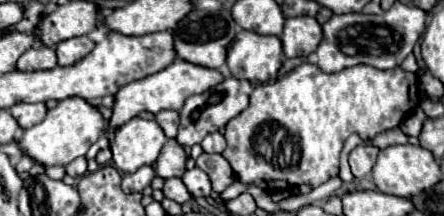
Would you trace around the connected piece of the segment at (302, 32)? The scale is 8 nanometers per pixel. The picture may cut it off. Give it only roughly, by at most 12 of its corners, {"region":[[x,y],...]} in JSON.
{"region":[[315,17],[283,23],[283,55],[311,55],[323,39]]}

